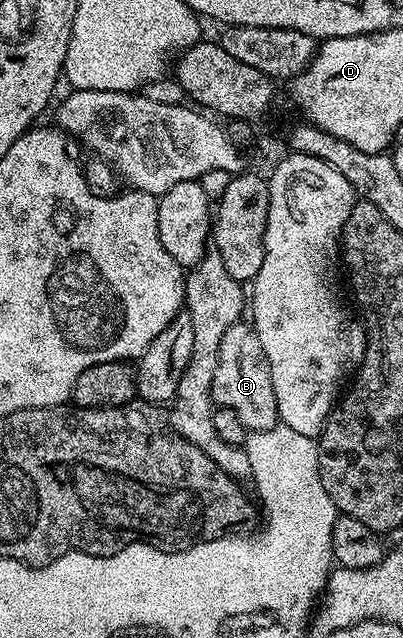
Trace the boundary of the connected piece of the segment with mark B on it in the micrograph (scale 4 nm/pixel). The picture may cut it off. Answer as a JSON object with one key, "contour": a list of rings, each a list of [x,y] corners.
{"contour":[[[240,321],[232,325],[232,329],[224,333],[224,341],[220,341],[220,361],[216,365],[216,377],[212,377],[212,397],[217,406],[236,409],[247,432],[267,431],[279,426],[276,389],[272,389],[268,357],[249,322]]]}

